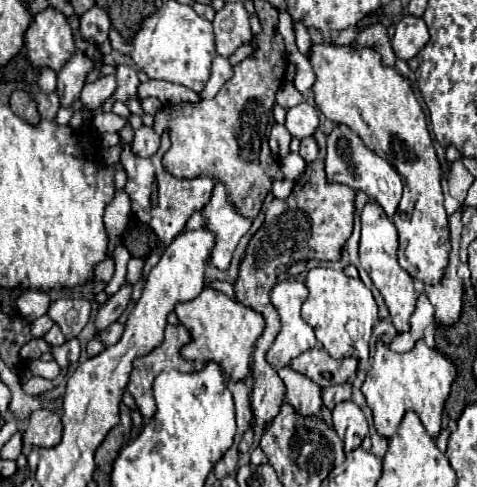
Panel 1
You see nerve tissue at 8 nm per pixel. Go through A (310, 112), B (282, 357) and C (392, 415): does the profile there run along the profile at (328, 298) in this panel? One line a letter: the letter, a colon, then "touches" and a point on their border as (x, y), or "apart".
A: apart
B: touches (303, 317)
C: touches (369, 354)

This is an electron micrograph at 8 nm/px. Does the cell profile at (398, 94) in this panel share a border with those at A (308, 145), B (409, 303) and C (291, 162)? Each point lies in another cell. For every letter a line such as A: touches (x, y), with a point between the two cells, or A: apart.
A: apart
B: touches (397, 251)
C: apart

